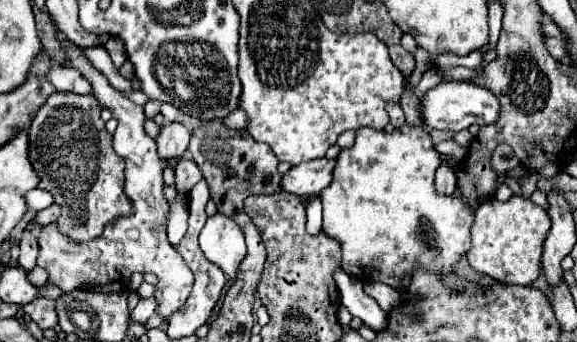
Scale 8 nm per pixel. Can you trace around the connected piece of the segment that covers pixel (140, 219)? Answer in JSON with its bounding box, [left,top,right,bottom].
[37,29,193,323]

